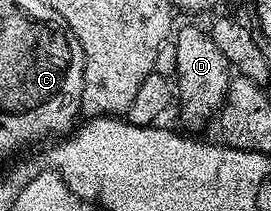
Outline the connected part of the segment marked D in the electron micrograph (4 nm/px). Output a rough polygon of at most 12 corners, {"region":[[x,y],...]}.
{"region":[[206,29],[175,38],[179,118],[191,132],[233,74]]}

